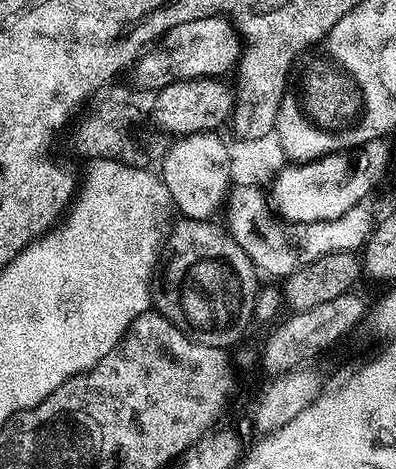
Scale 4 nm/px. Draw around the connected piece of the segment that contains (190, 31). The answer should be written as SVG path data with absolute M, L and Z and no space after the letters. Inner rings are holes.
M227 16L196 19L180 23L159 40L160 49L152 49L135 62L136 81L144 89L159 91L170 83L189 81L199 77L223 78L237 68L242 56L242 38Z

